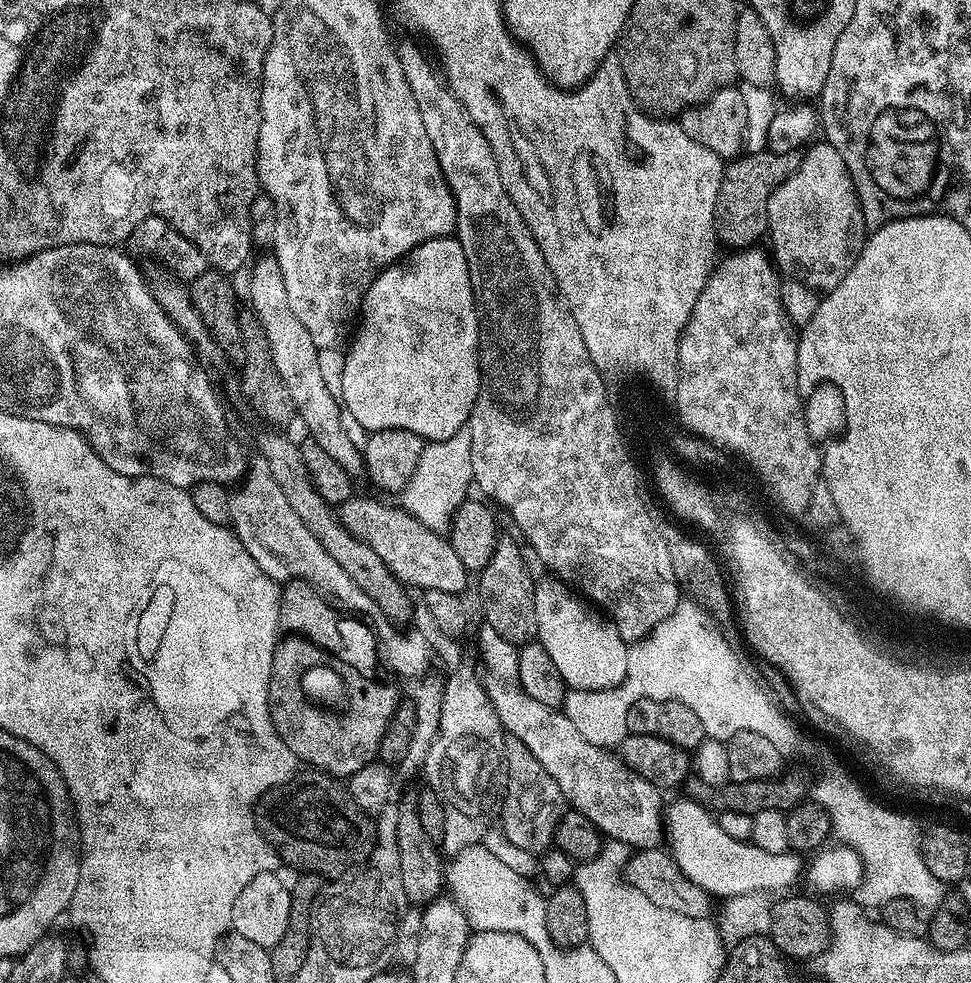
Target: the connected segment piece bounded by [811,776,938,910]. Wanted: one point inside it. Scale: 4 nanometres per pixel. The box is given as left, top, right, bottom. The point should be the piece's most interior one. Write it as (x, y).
(892, 866)

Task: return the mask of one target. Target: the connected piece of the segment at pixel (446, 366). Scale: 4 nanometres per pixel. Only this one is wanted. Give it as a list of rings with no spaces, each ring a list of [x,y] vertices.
[[[455,235],[439,236],[433,240],[427,240],[408,253],[403,262],[394,263],[377,274],[376,279],[372,281],[372,285],[368,287],[364,295],[359,324],[360,329],[357,332],[355,329],[344,352],[342,378],[338,385],[338,396],[342,401],[343,411],[351,419],[353,416],[368,432],[377,432],[383,428],[414,430],[414,434],[418,434],[425,442],[445,440],[458,434],[458,430],[465,427],[468,419],[472,416],[474,402],[480,393],[480,318],[476,314],[476,303],[470,286],[470,270],[466,266],[466,254]]]

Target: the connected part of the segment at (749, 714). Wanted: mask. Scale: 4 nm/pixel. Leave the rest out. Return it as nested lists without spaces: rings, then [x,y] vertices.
[[[680,602],[673,608],[670,615],[665,617],[664,620],[660,620],[658,623],[653,625],[652,629],[646,636],[635,641],[628,649],[628,673],[626,678],[620,684],[613,688],[606,688],[604,690],[572,690],[565,695],[563,714],[566,718],[570,718],[570,722],[574,722],[574,727],[582,733],[582,738],[586,738],[586,742],[591,742],[593,746],[599,748],[607,748],[609,750],[615,749],[619,744],[624,741],[625,736],[629,735],[628,727],[626,726],[626,714],[630,714],[630,706],[636,700],[642,698],[654,698],[655,700],[677,700],[682,702],[686,706],[690,706],[690,710],[694,710],[694,714],[698,714],[698,718],[702,722],[704,727],[705,737],[713,740],[723,740],[727,742],[731,736],[736,732],[753,732],[754,734],[762,734],[762,738],[767,738],[770,743],[774,746],[778,746],[778,750],[782,753],[785,758],[795,757],[799,750],[799,740],[796,731],[793,731],[793,727],[790,726],[788,721],[788,713],[783,707],[780,708],[767,696],[766,693],[760,689],[760,684],[751,676],[750,673],[744,669],[744,664],[740,661],[740,656],[735,652],[734,649],[728,645],[728,640],[723,636],[721,629],[718,627],[716,621],[711,615],[699,603],[690,602],[692,604],[686,604],[686,602]]]

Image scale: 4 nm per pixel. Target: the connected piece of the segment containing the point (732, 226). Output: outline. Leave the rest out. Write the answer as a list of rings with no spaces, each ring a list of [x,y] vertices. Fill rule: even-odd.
[[[765,150],[763,152],[753,152],[751,154],[741,154],[731,162],[724,165],[724,177],[720,183],[720,193],[716,199],[716,239],[721,245],[733,244],[731,247],[742,250],[753,245],[756,239],[765,235],[768,227],[768,199],[773,188],[777,188],[789,172],[800,163],[801,153],[795,152],[773,152]]]

